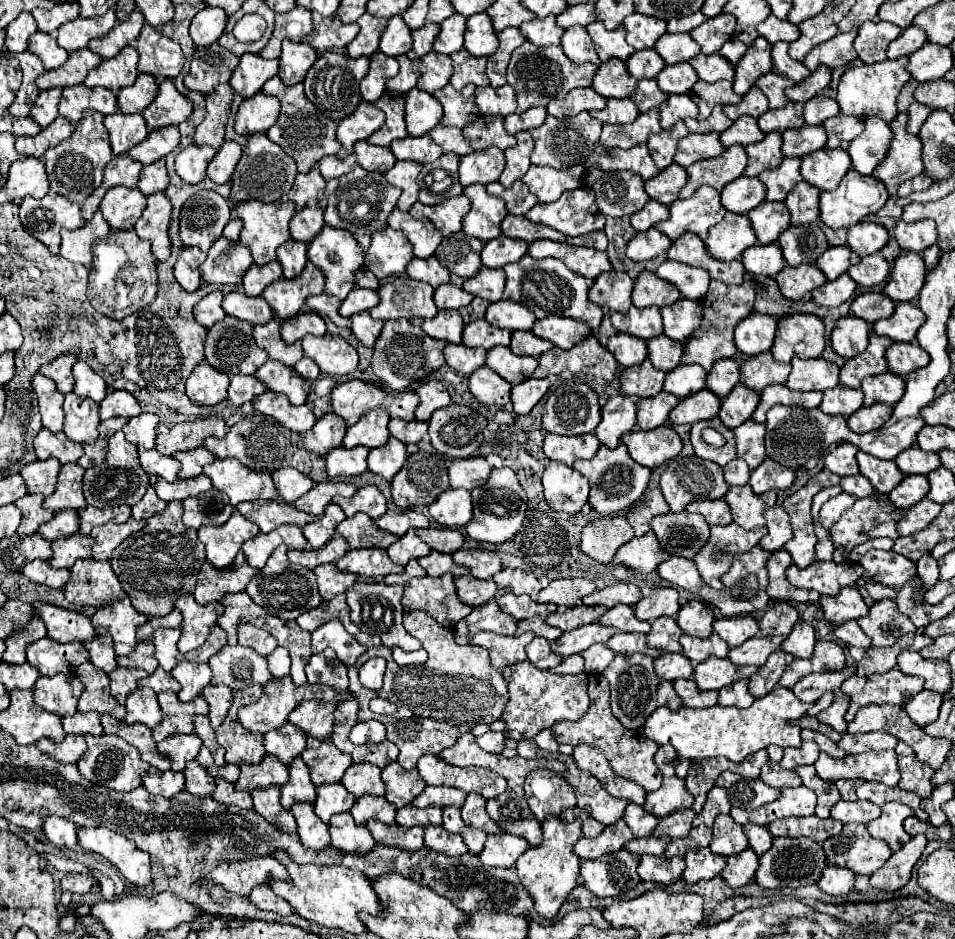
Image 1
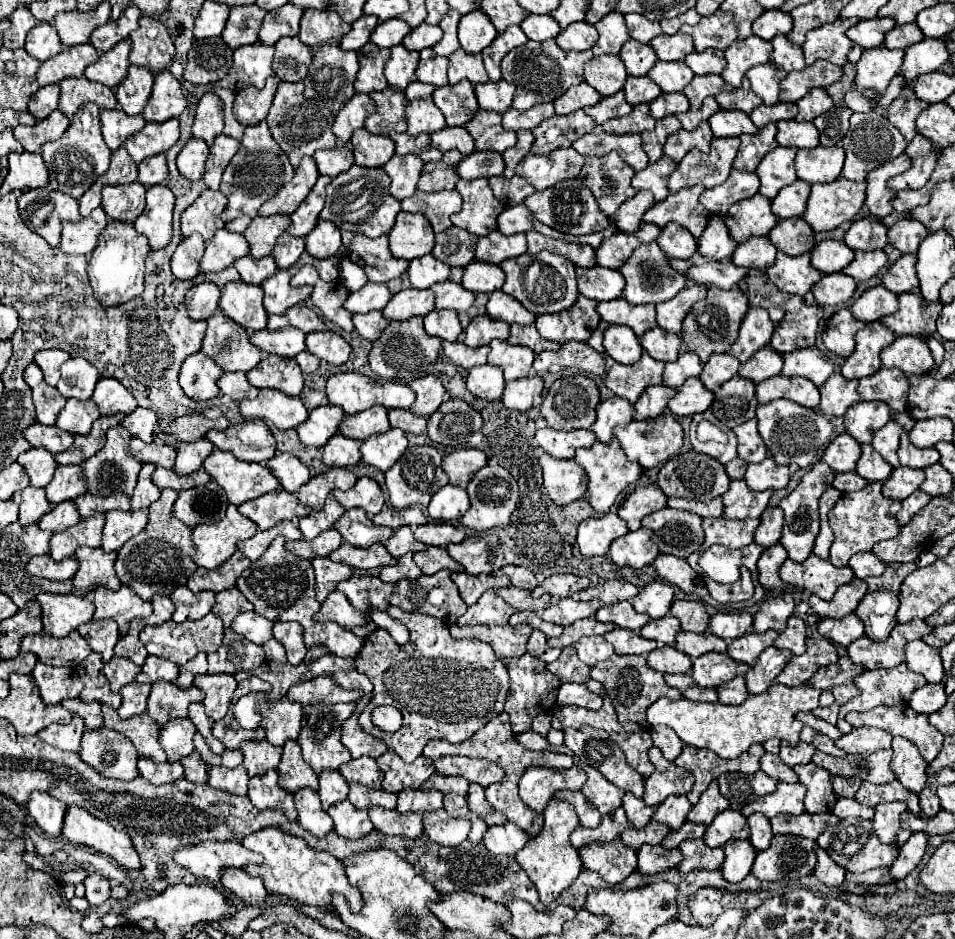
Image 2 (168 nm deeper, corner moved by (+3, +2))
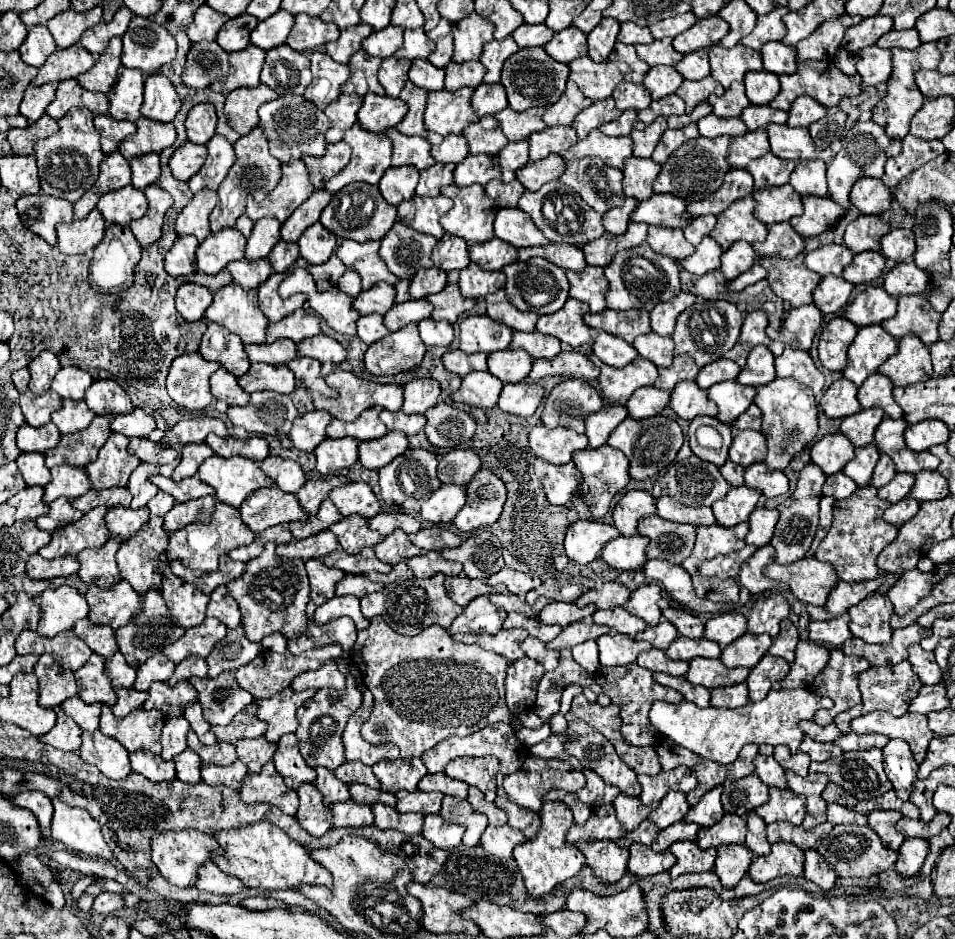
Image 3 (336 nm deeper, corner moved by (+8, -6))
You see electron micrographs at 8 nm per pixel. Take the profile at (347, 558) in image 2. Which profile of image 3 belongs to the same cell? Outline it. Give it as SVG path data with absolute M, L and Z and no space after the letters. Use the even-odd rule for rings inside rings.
M338 548L338 550L330 552L330 554L326 554L322 558L322 562L326 566L330 566L330 568L340 568L340 570L344 570L348 574L368 574L372 570L386 574L392 568L390 564L380 562L372 548L364 548L358 554L348 554L342 548Z

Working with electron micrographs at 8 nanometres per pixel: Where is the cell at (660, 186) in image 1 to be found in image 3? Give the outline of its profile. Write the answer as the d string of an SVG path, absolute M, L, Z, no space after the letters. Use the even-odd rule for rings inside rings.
M630 156L624 162L624 194L640 200L648 200L652 196L652 182L658 176L660 164L654 164L650 158L636 158Z

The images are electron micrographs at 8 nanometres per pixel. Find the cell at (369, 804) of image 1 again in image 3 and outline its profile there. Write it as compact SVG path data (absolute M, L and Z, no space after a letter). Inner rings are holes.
M350 784L350 794L352 794L352 800L358 802L358 804L374 804L374 802L382 802L382 804L388 804L388 806L394 806L396 804L396 796L392 792L384 792L384 790L374 790L366 784Z

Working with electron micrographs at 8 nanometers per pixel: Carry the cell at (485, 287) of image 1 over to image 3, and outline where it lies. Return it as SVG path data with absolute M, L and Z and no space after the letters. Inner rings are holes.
M470 262L464 270L460 270L460 290L466 298L482 298L486 294L502 290L506 284L506 274L502 270L488 272L478 264Z

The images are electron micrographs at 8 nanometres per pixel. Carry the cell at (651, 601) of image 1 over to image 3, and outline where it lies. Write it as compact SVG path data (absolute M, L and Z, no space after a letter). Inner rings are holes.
M642 584L632 592L624 608L646 620L646 624L656 626L660 622L660 606L658 606L660 598L662 598L662 588L658 584Z

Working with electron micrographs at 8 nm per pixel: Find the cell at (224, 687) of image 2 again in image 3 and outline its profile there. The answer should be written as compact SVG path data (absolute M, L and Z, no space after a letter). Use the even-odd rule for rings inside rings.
M224 672L216 678L190 678L190 684L196 688L204 718L210 724L228 724L254 700L250 692L238 686L234 672Z

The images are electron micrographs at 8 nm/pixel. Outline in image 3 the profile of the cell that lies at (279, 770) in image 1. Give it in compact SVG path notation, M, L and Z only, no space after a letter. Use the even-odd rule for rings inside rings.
M264 736L254 740L242 738L240 742L236 742L236 752L238 752L238 758L246 762L250 772L258 772L266 762L272 760L276 752L276 744L268 742Z

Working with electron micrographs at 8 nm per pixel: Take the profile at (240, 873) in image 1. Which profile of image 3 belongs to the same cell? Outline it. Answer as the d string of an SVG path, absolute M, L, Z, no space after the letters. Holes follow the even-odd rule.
M160 830L156 836L152 836L152 862L170 884L180 888L194 886L194 870L198 870L204 860L210 860L210 854L222 854L222 848L212 834L198 830Z

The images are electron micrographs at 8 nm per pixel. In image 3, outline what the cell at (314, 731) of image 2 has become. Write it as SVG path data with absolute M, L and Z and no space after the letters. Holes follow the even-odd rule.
M344 652L344 656L340 660L336 660L338 670L344 674L346 678L346 686L342 690L334 690L334 688L322 688L316 692L316 696L308 702L304 702L298 708L298 730L296 736L300 740L300 754L306 760L308 766L318 768L324 766L328 770L336 770L340 764L344 764L344 746L342 746L342 732L344 726L348 722L348 718L358 710L358 706L362 704L362 694L356 690L356 682L354 676L350 674L350 654Z

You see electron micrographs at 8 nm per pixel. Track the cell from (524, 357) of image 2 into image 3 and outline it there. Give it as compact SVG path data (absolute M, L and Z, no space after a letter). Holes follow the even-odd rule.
M500 350L488 356L488 370L502 382L520 382L530 374L532 362L524 350Z

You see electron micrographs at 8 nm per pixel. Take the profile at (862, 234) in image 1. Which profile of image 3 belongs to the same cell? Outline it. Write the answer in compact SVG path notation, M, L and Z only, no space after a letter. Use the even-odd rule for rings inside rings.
M860 214L854 222L848 224L844 234L844 244L854 252L874 250L880 252L880 238L890 232L890 224L884 222L880 216L864 216Z

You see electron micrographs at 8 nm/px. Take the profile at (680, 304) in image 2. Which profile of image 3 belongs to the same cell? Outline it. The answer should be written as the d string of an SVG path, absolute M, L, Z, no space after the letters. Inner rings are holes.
M680 292L676 298L672 298L670 302L662 302L658 304L652 312L650 312L650 326L656 334L660 336L670 336L676 324L676 318L682 310L686 310L688 306L692 306L696 302L694 294L688 292Z

